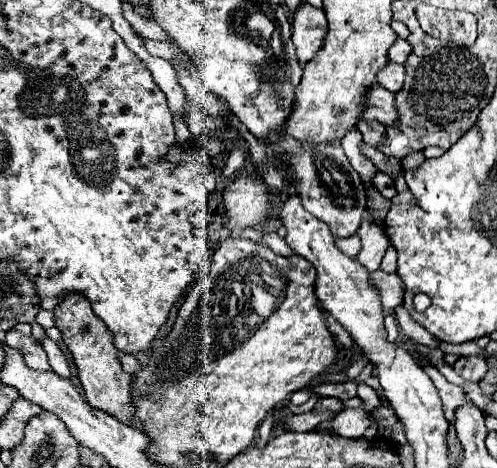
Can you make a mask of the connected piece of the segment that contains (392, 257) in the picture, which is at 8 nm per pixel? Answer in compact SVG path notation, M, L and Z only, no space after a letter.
M390 246L382 258L382 264L380 264L380 270L384 270L386 274L392 274L396 272L396 250Z

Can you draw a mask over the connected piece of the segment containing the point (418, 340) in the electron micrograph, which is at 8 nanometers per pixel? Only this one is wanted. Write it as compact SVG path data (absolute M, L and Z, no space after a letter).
M402 304L396 306L394 316L396 316L396 320L398 320L398 328L400 328L414 344L422 344L422 346L426 346L426 348L438 348L438 346L440 346L440 342L438 342L428 330L424 330L418 322L412 320L412 316L406 312L406 308L404 308Z

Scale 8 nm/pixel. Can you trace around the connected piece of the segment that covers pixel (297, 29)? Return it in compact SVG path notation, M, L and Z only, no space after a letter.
M302 2L294 12L292 22L292 42L300 62L308 62L312 54L322 46L322 38L328 32L326 16L322 8L314 8L308 2Z

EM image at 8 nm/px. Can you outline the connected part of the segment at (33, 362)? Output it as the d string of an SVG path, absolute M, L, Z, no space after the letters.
M8 330L6 334L6 340L4 340L6 346L18 350L22 356L24 356L24 362L32 368L32 370L46 370L46 372L52 372L50 364L48 364L48 358L46 358L46 352L40 344L36 344L32 338L28 336L22 336L18 330Z

